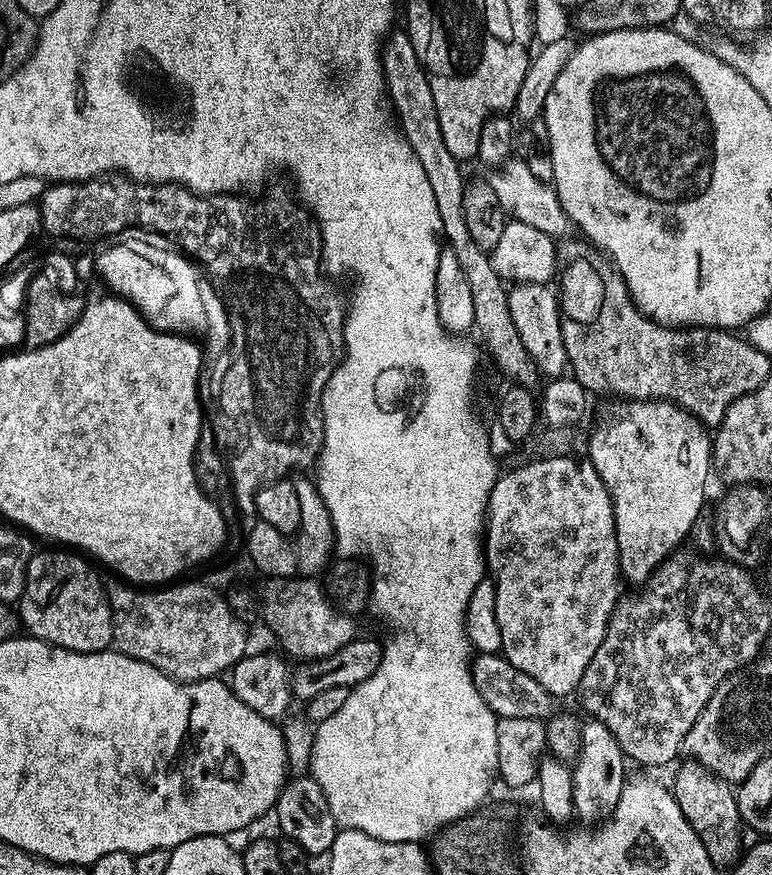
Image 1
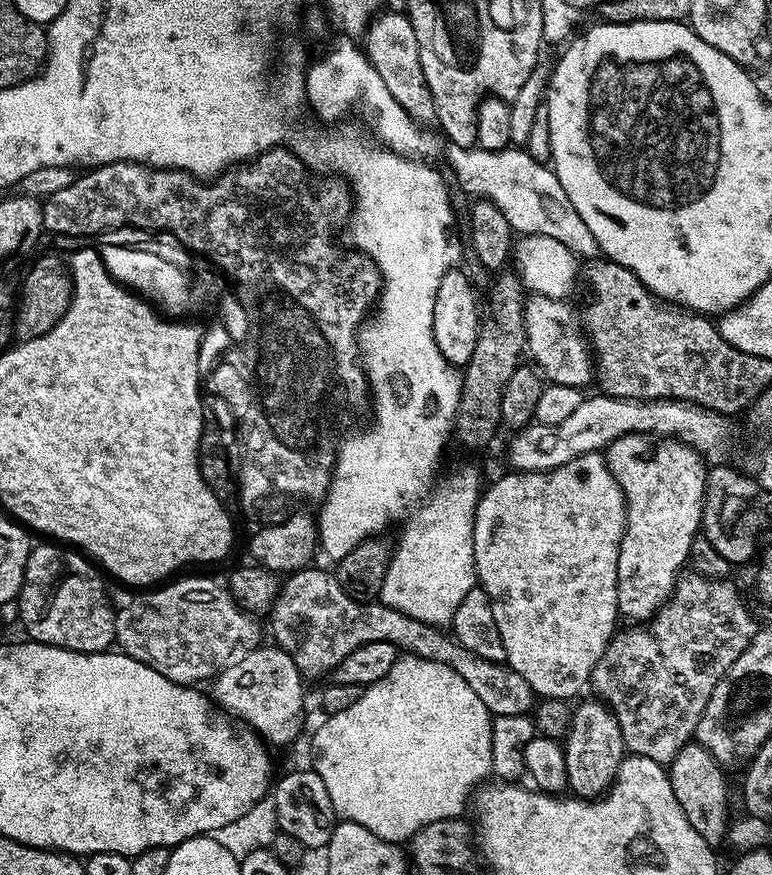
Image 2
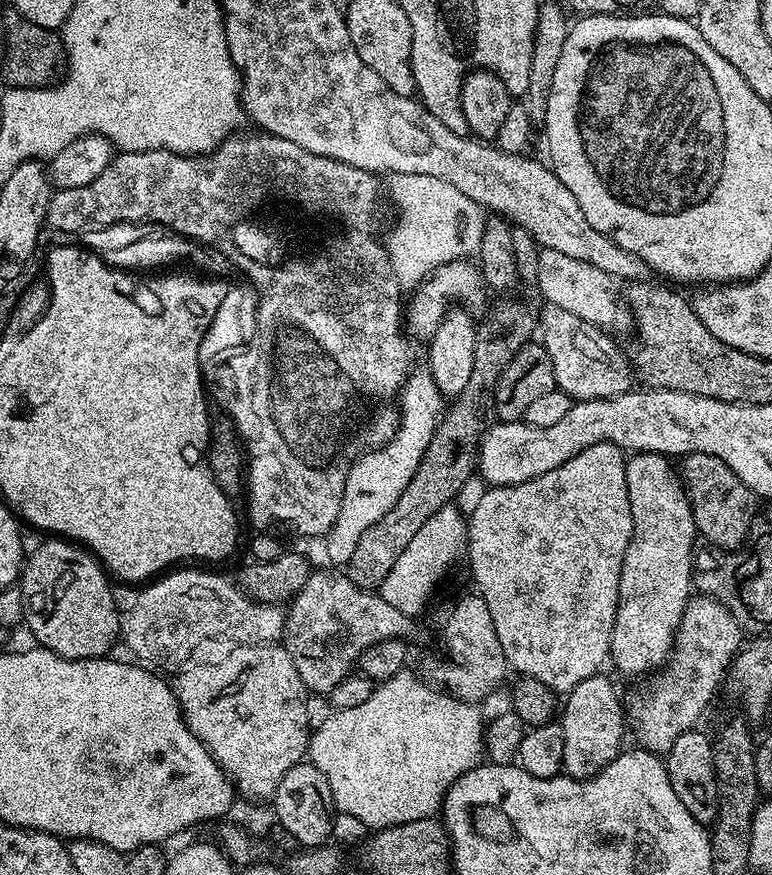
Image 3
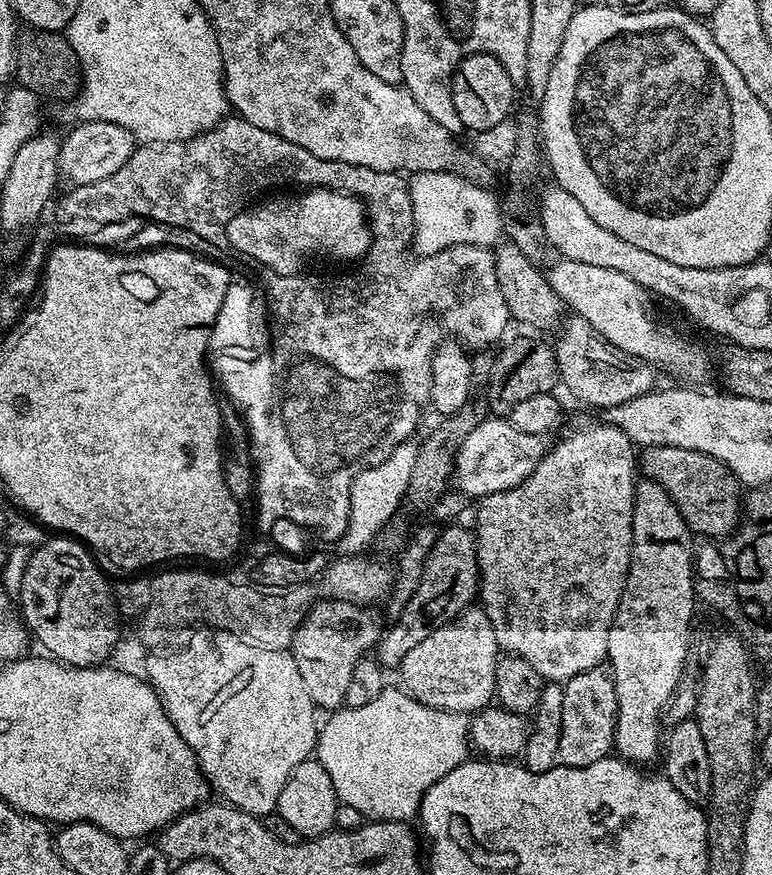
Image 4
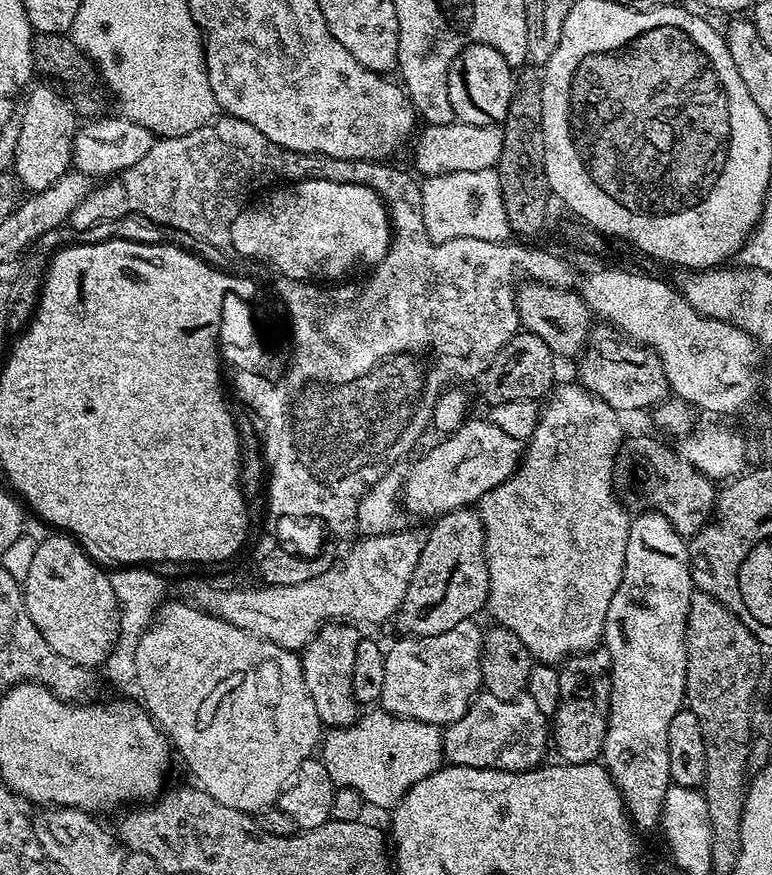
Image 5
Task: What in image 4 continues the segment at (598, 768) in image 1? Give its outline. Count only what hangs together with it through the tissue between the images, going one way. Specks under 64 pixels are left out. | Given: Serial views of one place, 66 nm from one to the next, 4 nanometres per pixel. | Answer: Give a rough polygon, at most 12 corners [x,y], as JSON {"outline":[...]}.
{"outline":[[607,667],[563,681],[559,763],[591,766],[616,743]]}

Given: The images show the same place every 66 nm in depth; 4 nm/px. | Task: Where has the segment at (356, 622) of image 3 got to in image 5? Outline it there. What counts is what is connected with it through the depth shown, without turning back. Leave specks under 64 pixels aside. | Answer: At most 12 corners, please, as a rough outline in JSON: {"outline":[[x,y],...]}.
{"outline":[[329,622],[302,650],[321,725],[358,719],[352,675],[361,629]]}

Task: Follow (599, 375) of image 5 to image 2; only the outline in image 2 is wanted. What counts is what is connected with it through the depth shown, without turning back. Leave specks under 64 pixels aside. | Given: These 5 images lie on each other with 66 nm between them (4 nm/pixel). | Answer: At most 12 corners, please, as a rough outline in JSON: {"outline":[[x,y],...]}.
{"outline":[[529,295],[526,352],[548,384],[587,389],[594,356],[568,300]]}

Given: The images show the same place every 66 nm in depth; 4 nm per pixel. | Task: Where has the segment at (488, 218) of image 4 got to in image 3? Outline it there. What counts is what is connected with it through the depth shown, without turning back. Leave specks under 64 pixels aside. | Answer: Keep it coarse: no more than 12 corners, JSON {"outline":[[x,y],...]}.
{"outline":[[430,174],[387,177],[402,286],[479,253],[485,209]]}

